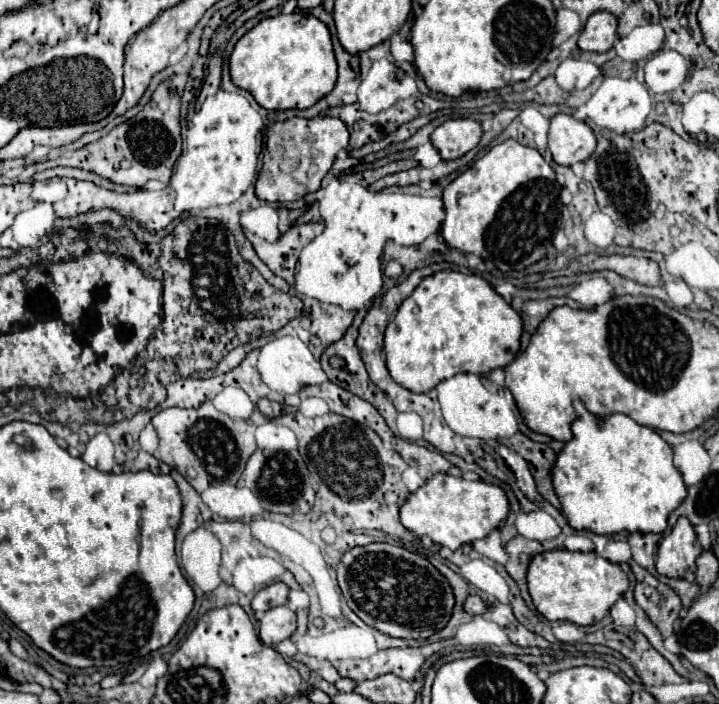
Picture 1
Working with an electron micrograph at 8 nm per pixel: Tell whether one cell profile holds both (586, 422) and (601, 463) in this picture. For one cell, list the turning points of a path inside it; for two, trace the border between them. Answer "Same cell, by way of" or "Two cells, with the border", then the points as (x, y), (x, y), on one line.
Same cell, by way of (595, 442)

